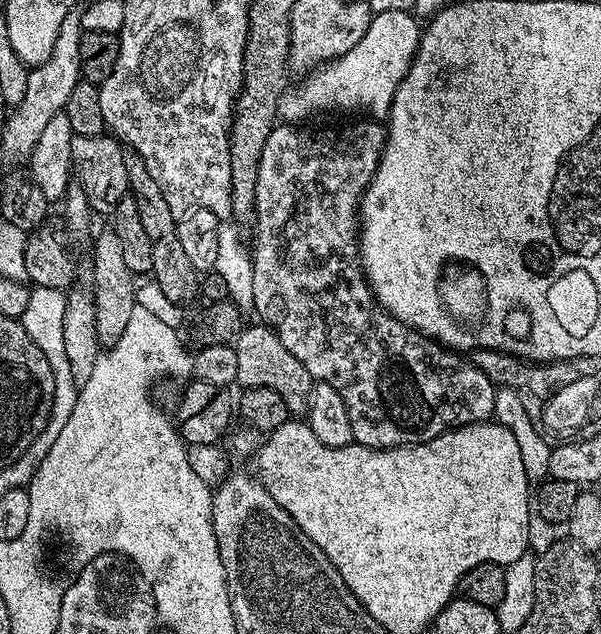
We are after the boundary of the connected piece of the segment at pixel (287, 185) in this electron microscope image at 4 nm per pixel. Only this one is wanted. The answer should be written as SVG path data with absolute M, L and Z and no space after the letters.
M363 121L367 123L351 123L348 127L307 127L311 125L276 125L269 133L269 141L265 141L265 149L261 149L261 165L257 169L257 197L255 198L255 221L253 224L254 230L259 232L255 235L255 251L253 247L253 258L251 260L251 268L253 269L253 301L255 302L253 311L254 314L260 315L262 322L270 327L272 331L277 333L277 337L281 337L281 341L285 345L285 349L289 349L289 353L293 353L293 357L297 357L297 361L301 361L301 365L305 365L305 369L309 369L312 380L328 383L333 385L333 389L337 389L337 393L341 393L341 401L345 401L345 409L349 409L349 425L353 425L353 440L360 447L374 447L376 449L386 449L388 447L410 447L413 443L427 443L431 439L436 439L437 436L443 435L446 431L456 427L465 427L469 423L486 423L494 416L495 413L495 393L497 390L496 384L492 383L489 377L485 377L485 373L481 373L481 369L477 369L471 363L470 358L458 355L455 351L450 351L450 346L444 345L431 338L430 335L423 334L422 331L416 331L413 327L408 327L402 323L397 317L393 317L371 293L371 286L367 283L367 276L363 274L363 268L359 262L359 205L363 198L363 193L366 187L371 184L373 173L379 164L379 157L383 154L383 143L387 139L385 127L379 121Z

